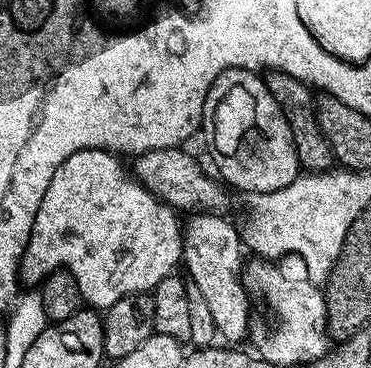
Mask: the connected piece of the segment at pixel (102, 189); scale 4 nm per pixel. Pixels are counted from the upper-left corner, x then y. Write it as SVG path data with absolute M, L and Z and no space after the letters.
M83 149L79 153L71 153L71 157L67 157L67 161L63 161L63 165L59 165L59 169L55 169L55 173L51 175L51 185L47 185L47 193L43 193L43 201L39 201L39 213L35 213L35 221L31 225L31 237L27 241L25 252L21 258L19 279L22 284L33 283L33 285L39 285L51 272L64 269L71 273L71 277L75 277L75 281L79 281L82 300L90 308L107 309L111 305L115 305L115 301L119 301L128 295L152 292L153 287L159 285L159 281L163 281L163 277L174 274L178 270L177 267L183 259L181 253L183 223L182 220L177 220L179 218L178 212L174 208L168 207L163 200L155 198L140 181L133 178L127 170L126 164L124 167L120 161L122 162L111 151Z

